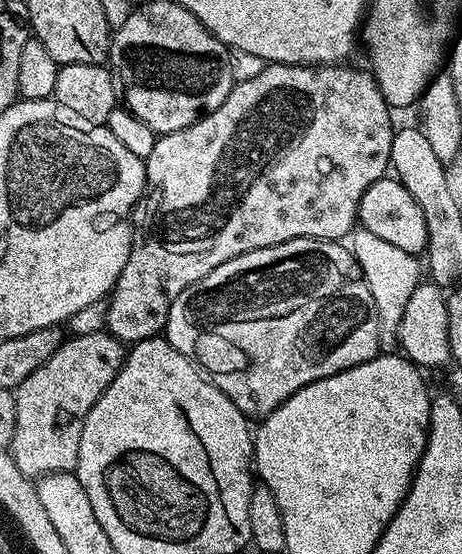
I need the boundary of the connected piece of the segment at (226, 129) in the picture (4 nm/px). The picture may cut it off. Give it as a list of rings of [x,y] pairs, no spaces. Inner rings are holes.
[[[266,63],[261,68],[259,73],[254,73],[251,77],[244,78],[243,81],[241,78],[230,90],[228,99],[224,99],[224,103],[220,103],[216,111],[205,113],[200,120],[192,123],[192,127],[184,127],[184,131],[161,134],[156,147],[152,147],[152,155],[144,158],[146,188],[142,198],[134,204],[128,263],[124,263],[124,271],[120,271],[120,279],[116,279],[114,291],[108,298],[106,329],[116,340],[133,343],[159,336],[165,330],[168,311],[172,311],[172,303],[176,303],[176,295],[192,287],[192,283],[204,279],[208,271],[216,271],[220,263],[228,263],[228,259],[236,259],[236,255],[244,255],[260,247],[272,247],[276,243],[288,243],[288,239],[341,242],[349,238],[358,220],[358,208],[360,199],[364,199],[364,191],[368,191],[372,183],[387,176],[391,168],[390,152],[396,123],[390,118],[392,110],[369,72],[361,73],[358,69],[346,69],[350,67],[342,63],[336,65],[271,65]]]

